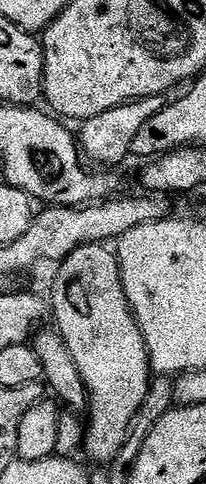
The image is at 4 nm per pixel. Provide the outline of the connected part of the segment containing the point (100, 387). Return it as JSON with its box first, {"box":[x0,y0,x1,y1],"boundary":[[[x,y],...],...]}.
{"box":[51,244,151,462],"boundary":[[[88,244],[79,250],[75,250],[66,260],[60,261],[57,272],[57,285],[53,288],[53,304],[51,300],[51,316],[57,319],[56,331],[67,342],[67,350],[71,350],[71,358],[75,358],[75,366],[79,366],[79,374],[83,374],[83,382],[89,391],[89,406],[87,409],[87,423],[85,425],[85,440],[83,443],[84,455],[89,455],[93,460],[105,460],[112,462],[119,454],[123,442],[129,433],[131,422],[135,414],[139,414],[139,406],[143,406],[143,398],[147,398],[147,390],[151,379],[151,369],[149,367],[149,351],[147,342],[143,342],[143,334],[139,330],[137,320],[133,317],[131,306],[127,302],[127,294],[123,290],[121,281],[121,265],[114,253],[108,247],[99,244]]]}

